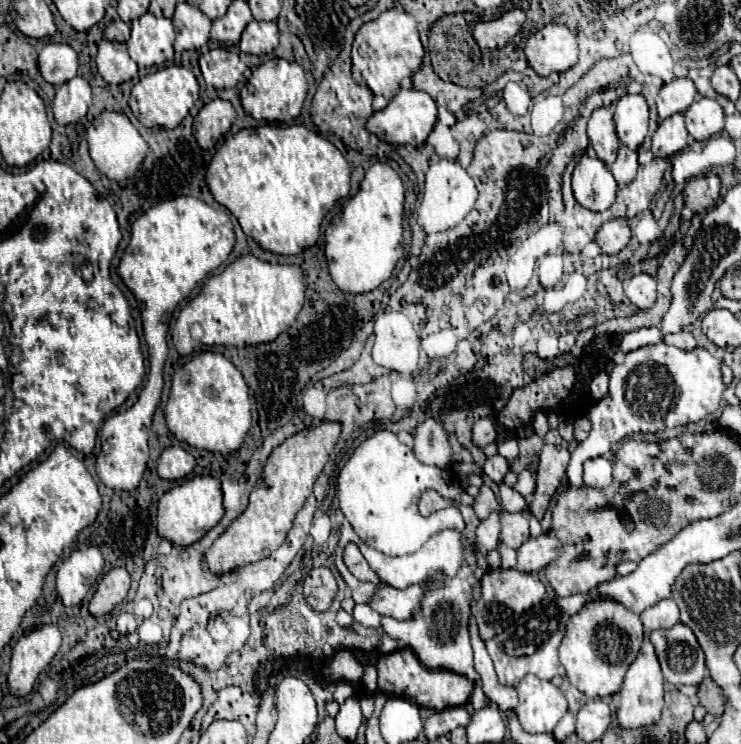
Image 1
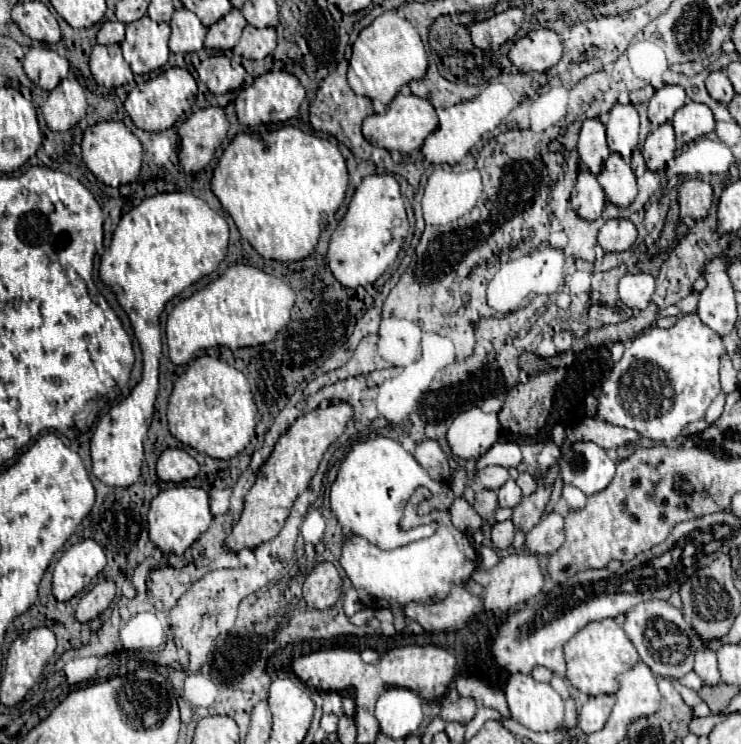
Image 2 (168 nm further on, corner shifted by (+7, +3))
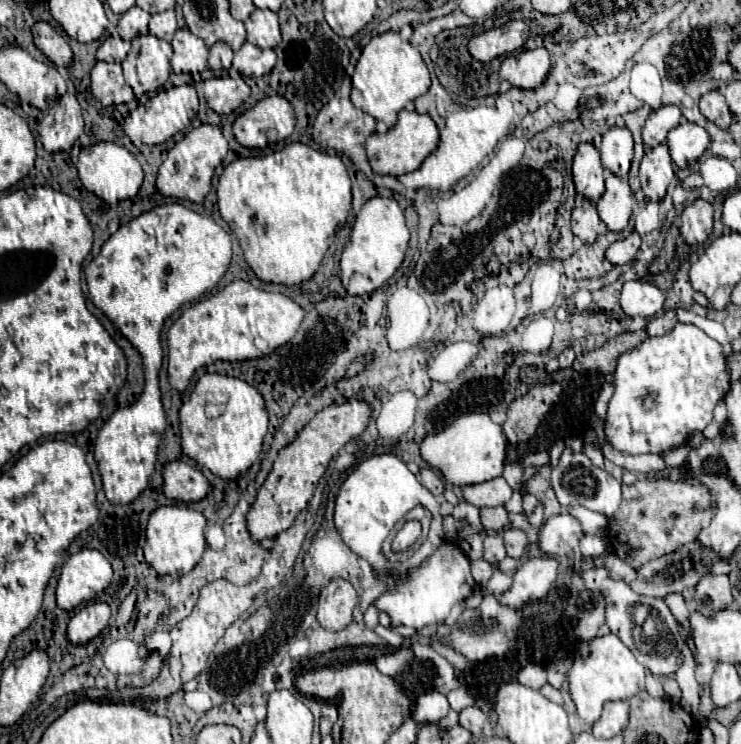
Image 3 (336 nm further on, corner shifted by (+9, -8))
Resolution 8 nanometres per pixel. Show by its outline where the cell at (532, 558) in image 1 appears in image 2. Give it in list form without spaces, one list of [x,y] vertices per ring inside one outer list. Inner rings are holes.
[[[551,511],[547,513],[537,527],[527,533],[525,547],[535,555],[551,555],[555,553],[565,541],[563,533],[563,515]]]

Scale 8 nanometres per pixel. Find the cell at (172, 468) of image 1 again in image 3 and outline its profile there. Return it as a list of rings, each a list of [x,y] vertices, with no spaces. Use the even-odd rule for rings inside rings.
[[[169,462],[163,470],[163,494],[173,500],[197,502],[205,498],[209,482],[201,470],[187,462]]]

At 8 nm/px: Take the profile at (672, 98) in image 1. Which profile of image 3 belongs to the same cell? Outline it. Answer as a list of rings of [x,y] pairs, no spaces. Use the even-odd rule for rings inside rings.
[[[667,104],[667,106],[653,110],[645,122],[645,128],[643,128],[645,146],[653,148],[653,146],[665,142],[669,130],[675,128],[679,122],[681,122],[681,110],[673,104]]]

